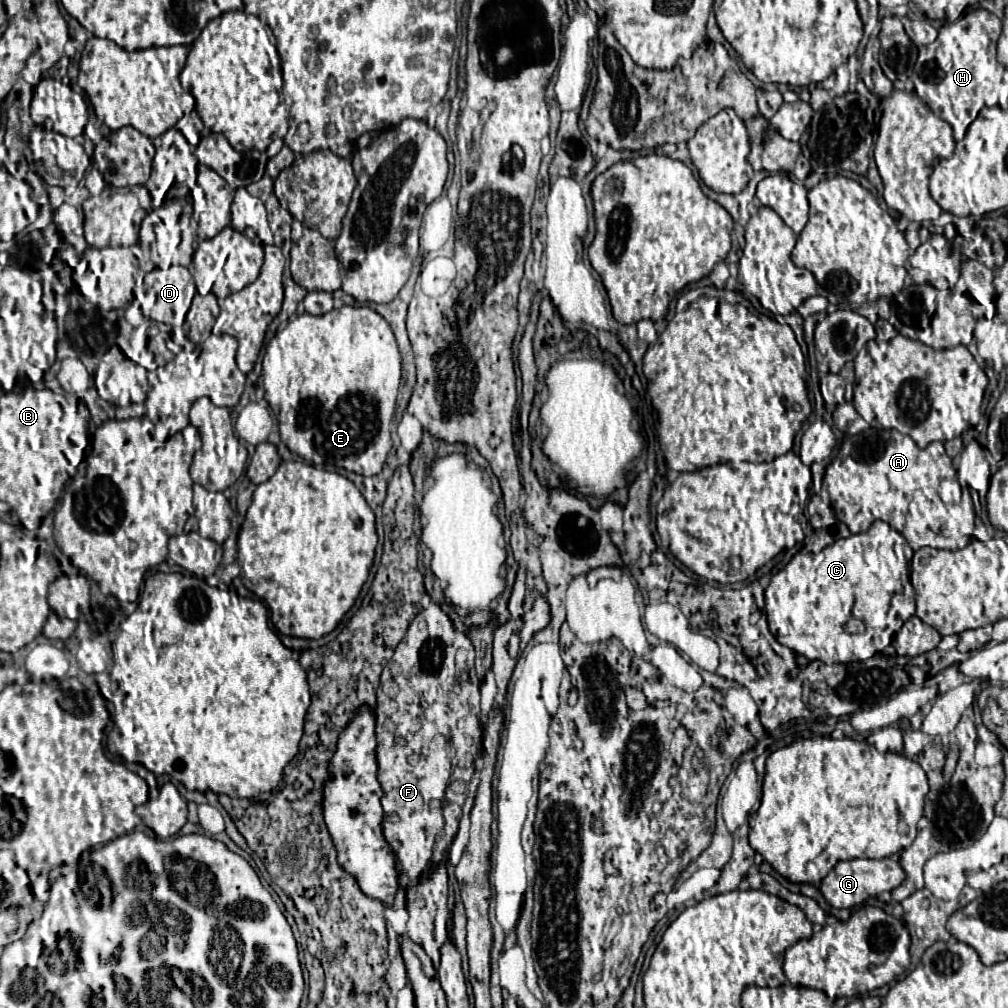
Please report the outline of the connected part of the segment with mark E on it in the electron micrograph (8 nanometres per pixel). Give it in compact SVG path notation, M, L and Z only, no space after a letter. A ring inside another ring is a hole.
M342 305L338 309L332 309L324 315L310 315L310 313L302 313L300 317L296 315L294 319L288 321L288 325L284 329L280 329L266 345L266 353L264 353L264 369L262 369L262 377L264 377L264 399L268 401L268 405L272 407L272 411L278 417L280 423L280 437L286 443L286 447L292 453L298 453L302 459L314 463L316 467L324 467L324 465L334 465L334 467L342 467L346 471L354 471L360 475L378 475L384 467L386 455L392 449L392 439L390 439L390 423L392 423L392 415L394 415L394 407L396 407L396 397L398 397L398 387L400 387L400 353L398 353L398 345L394 339L394 333L390 329L390 325L386 323L386 319L376 313L374 309L370 309L368 305L364 307L352 307L352 305Z

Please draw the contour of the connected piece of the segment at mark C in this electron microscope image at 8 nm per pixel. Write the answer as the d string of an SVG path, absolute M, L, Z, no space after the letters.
M874 521L866 533L838 539L818 554L797 553L782 571L772 576L765 589L764 612L772 635L794 653L800 653L810 661L818 659L826 665L870 659L891 644L904 621L916 613L910 571L906 575L913 554L906 539L884 521Z

